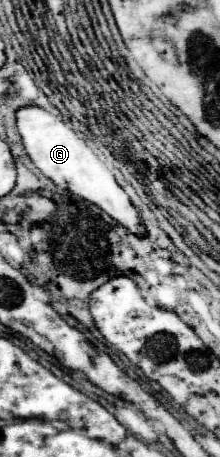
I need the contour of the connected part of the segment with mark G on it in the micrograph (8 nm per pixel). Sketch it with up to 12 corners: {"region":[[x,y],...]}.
{"region":[[28,105],[16,127],[58,187],[146,235],[114,173],[60,117]]}

